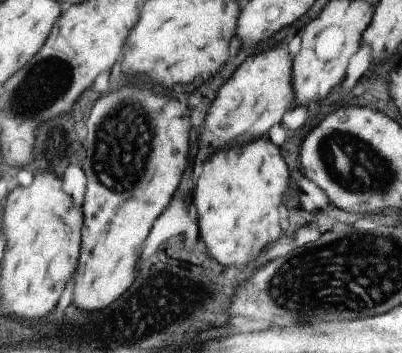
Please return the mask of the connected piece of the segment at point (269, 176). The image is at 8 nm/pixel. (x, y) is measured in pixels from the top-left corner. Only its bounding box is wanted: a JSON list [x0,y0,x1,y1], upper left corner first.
[194,138,286,266]

